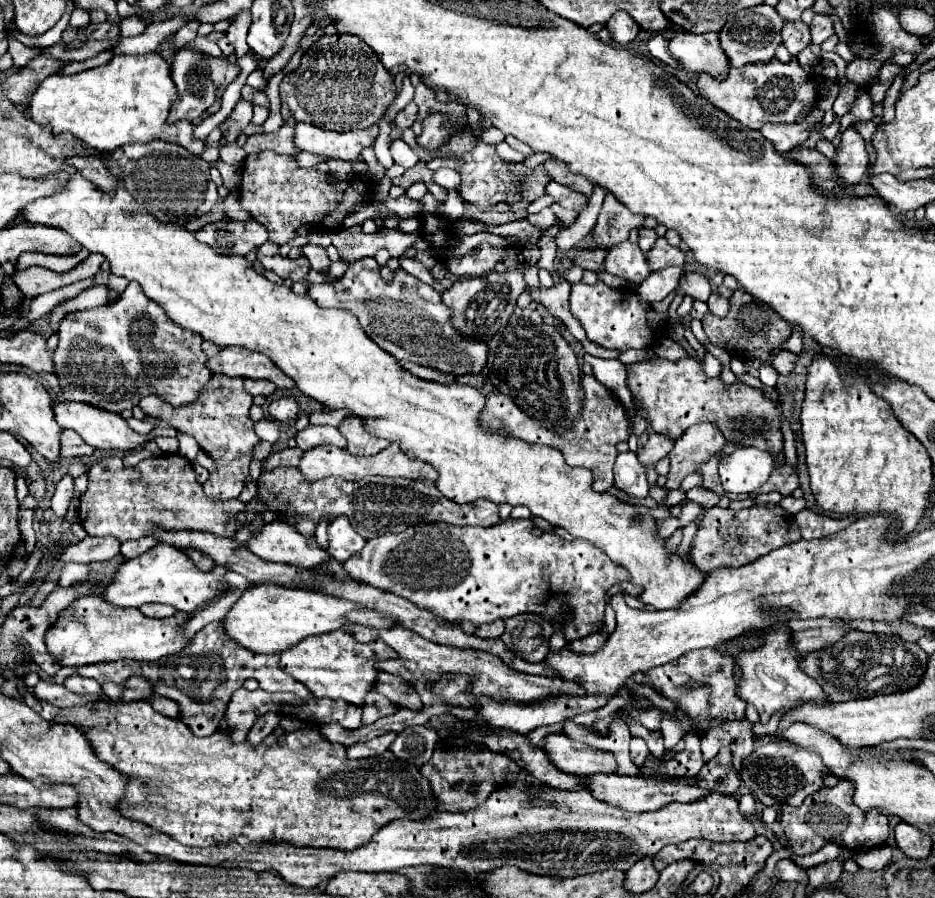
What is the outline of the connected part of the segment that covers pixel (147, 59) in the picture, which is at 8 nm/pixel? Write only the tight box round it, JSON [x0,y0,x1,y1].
[31,54,205,156]

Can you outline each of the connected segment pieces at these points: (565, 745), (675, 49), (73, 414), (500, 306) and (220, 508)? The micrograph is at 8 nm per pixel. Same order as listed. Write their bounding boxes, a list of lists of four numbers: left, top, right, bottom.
[[543,734,617,774],[669,32,729,82],[53,402,178,452],[443,264,527,340],[79,456,245,540]]

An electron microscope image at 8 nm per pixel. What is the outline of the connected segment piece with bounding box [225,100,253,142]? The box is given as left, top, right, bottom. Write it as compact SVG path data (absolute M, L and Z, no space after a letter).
M239 100L237 106L233 108L231 116L227 118L227 126L229 126L229 134L227 134L227 142L233 142L237 138L239 132L243 132L249 122L251 122L251 116L253 116L253 104L247 102L247 100Z

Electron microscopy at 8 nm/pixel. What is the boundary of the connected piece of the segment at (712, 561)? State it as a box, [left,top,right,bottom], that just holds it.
[689,504,801,572]

